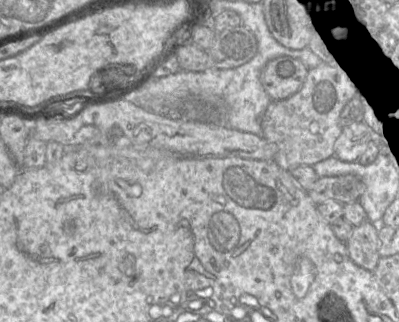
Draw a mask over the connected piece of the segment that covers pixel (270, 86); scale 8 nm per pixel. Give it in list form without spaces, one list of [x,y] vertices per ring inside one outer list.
[[[279,56],[265,64],[260,82],[271,100],[283,100],[302,87],[307,73],[307,68],[298,59]]]

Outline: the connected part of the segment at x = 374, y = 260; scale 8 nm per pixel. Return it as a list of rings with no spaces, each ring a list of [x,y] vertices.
[[[365,221],[354,226],[351,236],[346,242],[350,258],[359,266],[374,271],[380,259],[379,224]]]

